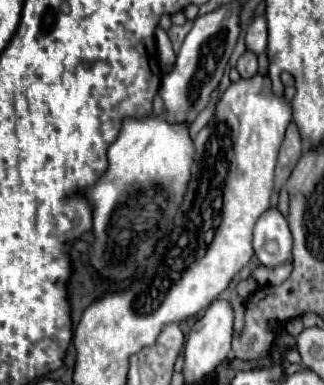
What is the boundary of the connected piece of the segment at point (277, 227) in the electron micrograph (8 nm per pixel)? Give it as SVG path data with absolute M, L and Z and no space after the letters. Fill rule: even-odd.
M268 209L254 227L254 255L264 267L278 267L292 259L292 235L278 209Z

